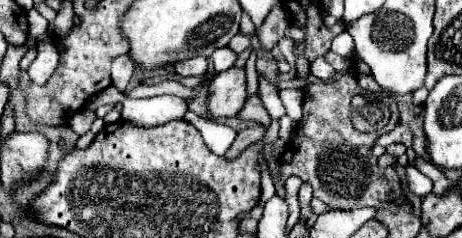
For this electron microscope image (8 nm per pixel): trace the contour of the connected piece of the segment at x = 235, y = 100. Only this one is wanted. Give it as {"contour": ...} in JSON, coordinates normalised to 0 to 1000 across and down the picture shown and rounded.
{"contour":[[[496,286],[470,311],[452,361],[452,471],[474,487],[509,487],[535,420],[535,303],[530,286]]]}

